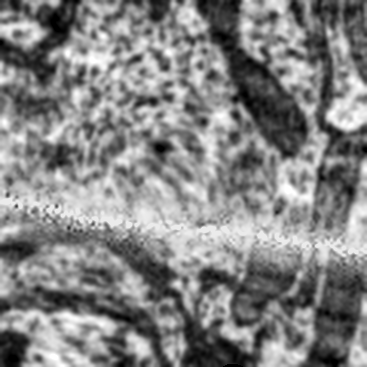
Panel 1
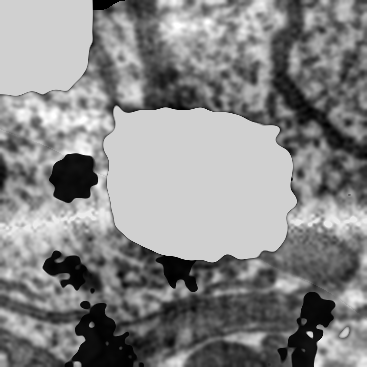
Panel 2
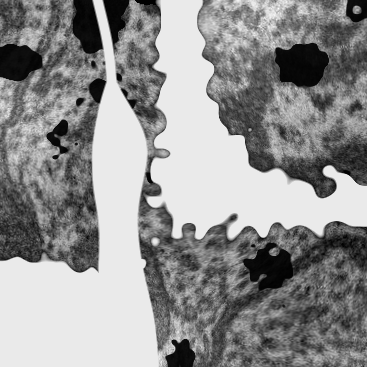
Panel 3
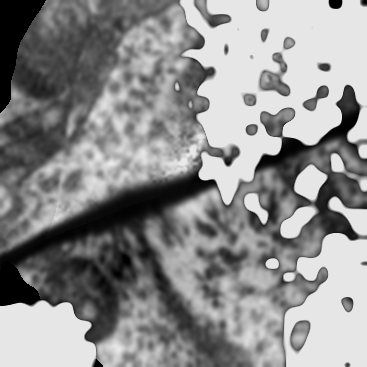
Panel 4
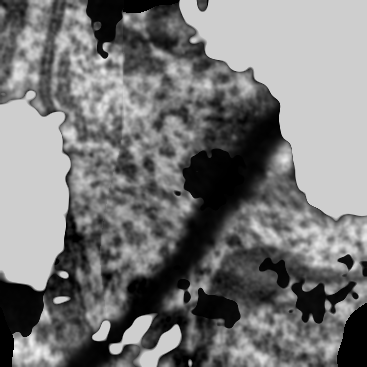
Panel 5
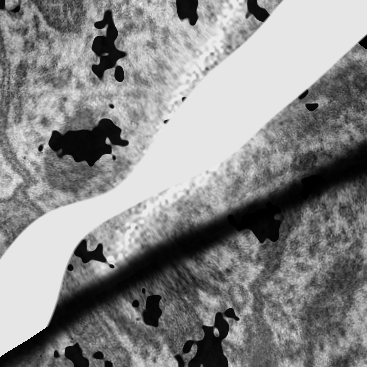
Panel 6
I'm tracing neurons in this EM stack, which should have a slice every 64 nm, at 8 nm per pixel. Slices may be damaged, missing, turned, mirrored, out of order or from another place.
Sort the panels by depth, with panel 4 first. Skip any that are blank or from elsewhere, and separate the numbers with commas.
4, 5, 3, 2, 6, 1

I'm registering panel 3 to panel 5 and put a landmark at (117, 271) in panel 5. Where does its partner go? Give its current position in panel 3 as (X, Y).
(71, 249)

